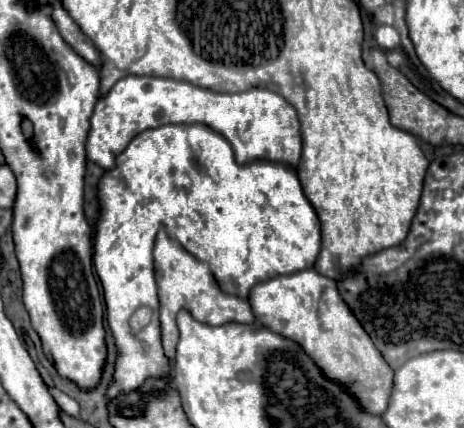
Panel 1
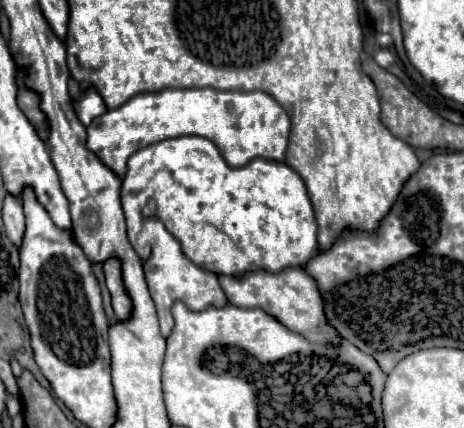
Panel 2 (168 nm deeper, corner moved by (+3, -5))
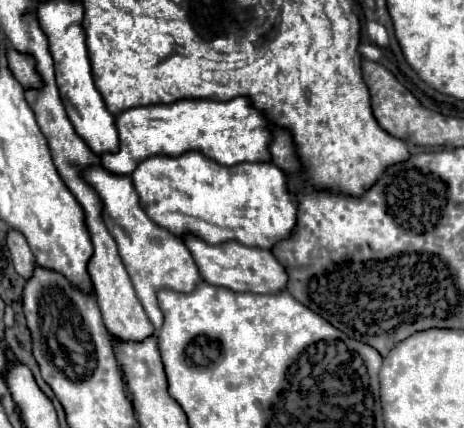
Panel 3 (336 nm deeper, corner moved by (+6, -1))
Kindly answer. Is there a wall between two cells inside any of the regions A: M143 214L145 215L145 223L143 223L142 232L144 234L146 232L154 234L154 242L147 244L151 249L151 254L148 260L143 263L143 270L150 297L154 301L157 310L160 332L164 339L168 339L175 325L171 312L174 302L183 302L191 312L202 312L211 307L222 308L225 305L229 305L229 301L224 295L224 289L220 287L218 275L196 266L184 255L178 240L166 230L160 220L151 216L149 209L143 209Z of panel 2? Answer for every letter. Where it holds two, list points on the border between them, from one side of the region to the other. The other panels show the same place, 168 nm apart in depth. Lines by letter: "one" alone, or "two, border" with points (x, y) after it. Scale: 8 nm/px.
A: one

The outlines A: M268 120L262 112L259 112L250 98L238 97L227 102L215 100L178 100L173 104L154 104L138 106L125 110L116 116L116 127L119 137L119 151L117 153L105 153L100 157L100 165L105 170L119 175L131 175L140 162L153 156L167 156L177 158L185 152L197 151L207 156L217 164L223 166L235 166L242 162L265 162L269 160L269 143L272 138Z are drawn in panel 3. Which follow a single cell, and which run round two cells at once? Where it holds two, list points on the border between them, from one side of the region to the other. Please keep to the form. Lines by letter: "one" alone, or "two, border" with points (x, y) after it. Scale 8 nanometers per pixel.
A: one

